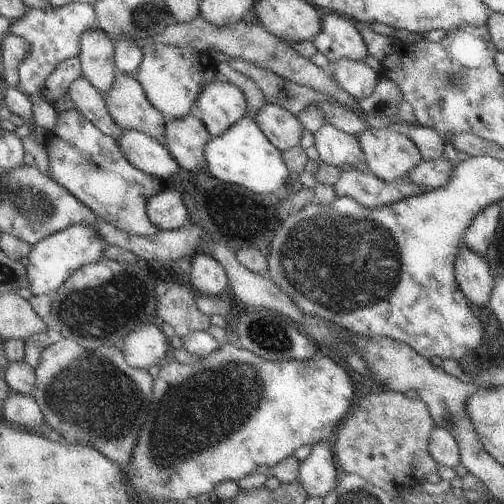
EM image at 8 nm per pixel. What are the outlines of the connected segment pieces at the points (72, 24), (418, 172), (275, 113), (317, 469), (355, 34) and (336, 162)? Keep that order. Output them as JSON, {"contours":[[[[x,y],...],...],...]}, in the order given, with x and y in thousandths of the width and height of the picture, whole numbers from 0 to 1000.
{"contours":[[[[139,6],[125,14],[91,14],[89,18],[58,16],[58,22],[48,26],[48,32],[42,32],[18,48],[20,67],[52,77],[56,87],[60,87],[56,107],[34,131],[36,167],[48,187],[58,188],[79,183],[89,159],[99,151],[101,143],[107,143],[111,131],[115,131],[123,119],[151,111],[157,105],[161,67],[169,56],[190,50],[190,30],[185,8]]],[[[883,308],[877,315],[859,319],[835,317],[810,347],[817,363],[835,369],[839,381],[855,379],[895,357],[903,325]]],[[[528,204],[506,234],[528,274],[558,300],[591,292],[603,260],[587,228],[548,204]]],[[[625,881],[609,909],[593,921],[591,952],[615,986],[651,984],[673,958],[667,946],[671,925],[663,921],[663,903],[647,881]]],[[[639,24],[635,63],[619,83],[661,125],[681,115],[722,121],[730,97],[702,42]]],[[[643,244],[623,268],[627,298],[639,323],[677,333],[706,333],[722,304],[708,268],[685,264],[655,244]]]]}

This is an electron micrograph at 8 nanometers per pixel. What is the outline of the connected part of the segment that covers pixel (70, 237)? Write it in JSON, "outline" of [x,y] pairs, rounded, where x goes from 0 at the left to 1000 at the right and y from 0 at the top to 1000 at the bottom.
{"outline":[[[155,442],[69,484],[58,504],[54,546],[62,567],[62,587],[109,581],[135,550],[161,528],[206,516],[210,494],[218,486],[192,462],[179,442]]]}

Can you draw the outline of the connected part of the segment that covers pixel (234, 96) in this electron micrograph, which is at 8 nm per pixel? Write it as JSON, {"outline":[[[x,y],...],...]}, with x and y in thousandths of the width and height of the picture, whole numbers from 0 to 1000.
{"outline":[[[425,159],[399,179],[385,218],[421,272],[442,268],[490,220],[490,198],[472,171]]]}

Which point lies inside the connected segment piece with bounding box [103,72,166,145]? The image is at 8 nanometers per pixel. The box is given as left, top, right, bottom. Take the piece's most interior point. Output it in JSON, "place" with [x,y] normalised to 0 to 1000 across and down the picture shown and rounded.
{"place":[258,214]}

